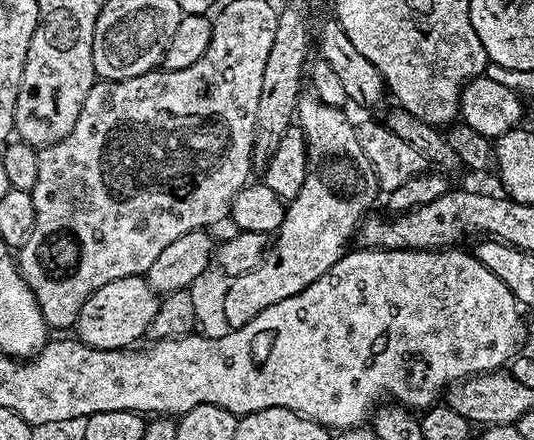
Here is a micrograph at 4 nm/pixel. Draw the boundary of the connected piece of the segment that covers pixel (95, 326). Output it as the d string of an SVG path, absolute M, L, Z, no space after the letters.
M130 275L117 281L109 281L109 285L101 285L101 289L94 291L85 301L85 305L81 305L75 319L74 334L80 343L97 349L121 351L130 348L140 342L139 338L146 336L160 300L160 296L142 275Z

